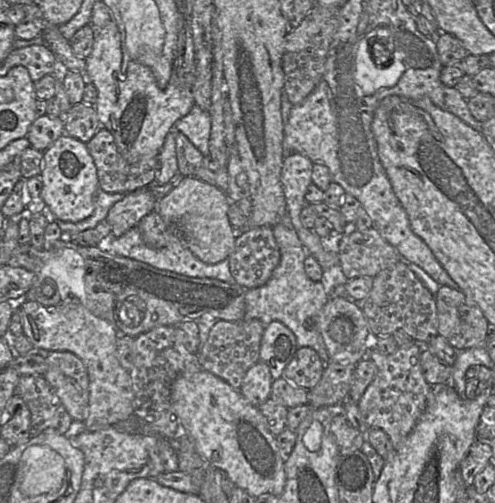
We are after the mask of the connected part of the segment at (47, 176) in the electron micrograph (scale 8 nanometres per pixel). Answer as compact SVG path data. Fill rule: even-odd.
M66 134L55 140L43 152L41 197L55 220L80 222L94 211L94 199L99 190L96 166L86 144Z

